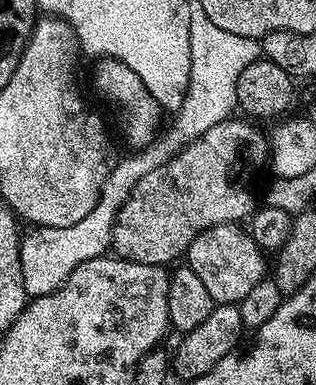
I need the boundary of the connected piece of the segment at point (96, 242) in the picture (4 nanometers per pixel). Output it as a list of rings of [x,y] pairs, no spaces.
[[[174,127],[169,135],[164,134],[155,142],[148,144],[142,150],[129,152],[109,168],[106,179],[100,188],[99,199],[96,200],[94,210],[90,211],[84,219],[70,227],[44,227],[35,226],[21,238],[19,262],[22,264],[23,287],[29,298],[41,297],[59,289],[73,270],[77,269],[82,262],[92,258],[105,256],[112,246],[113,223],[117,213],[131,191],[137,186],[138,180],[148,175],[162,164],[168,163],[179,150],[185,148],[188,141],[184,133]]]

